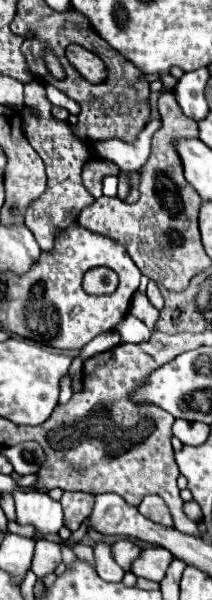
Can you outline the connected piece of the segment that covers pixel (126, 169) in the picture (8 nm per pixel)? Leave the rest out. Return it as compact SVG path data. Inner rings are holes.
M151 120L137 136L135 142L123 142L119 139L105 140L95 143L95 149L102 158L113 160L119 168L119 198L125 198L129 194L129 184L127 184L127 174L137 172L141 164L145 164L145 158L149 158L151 152L151 134L161 128L159 120Z

